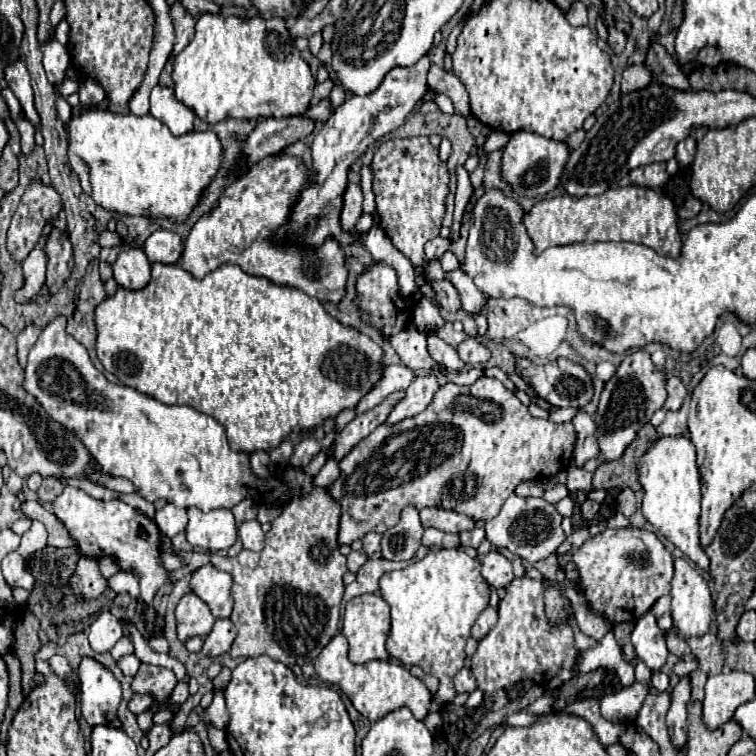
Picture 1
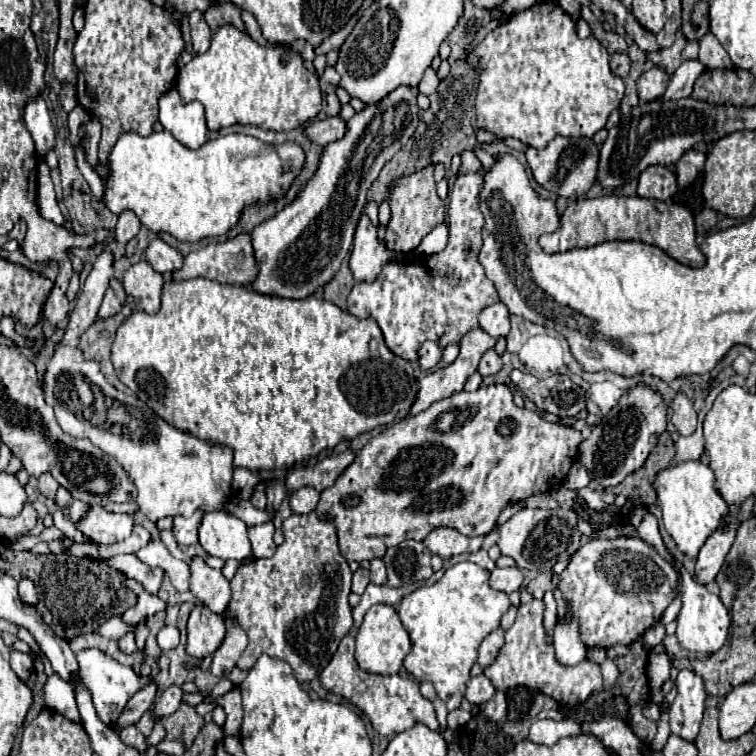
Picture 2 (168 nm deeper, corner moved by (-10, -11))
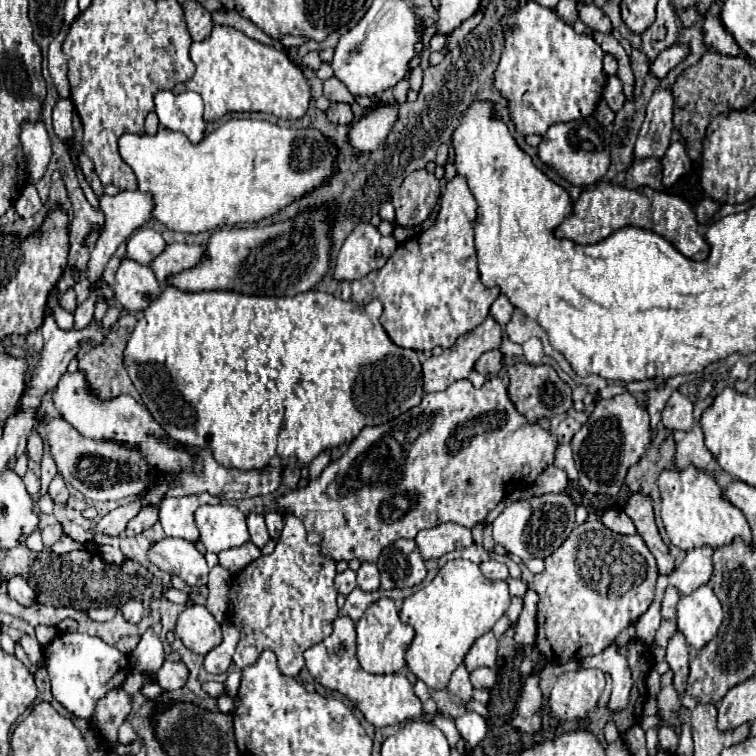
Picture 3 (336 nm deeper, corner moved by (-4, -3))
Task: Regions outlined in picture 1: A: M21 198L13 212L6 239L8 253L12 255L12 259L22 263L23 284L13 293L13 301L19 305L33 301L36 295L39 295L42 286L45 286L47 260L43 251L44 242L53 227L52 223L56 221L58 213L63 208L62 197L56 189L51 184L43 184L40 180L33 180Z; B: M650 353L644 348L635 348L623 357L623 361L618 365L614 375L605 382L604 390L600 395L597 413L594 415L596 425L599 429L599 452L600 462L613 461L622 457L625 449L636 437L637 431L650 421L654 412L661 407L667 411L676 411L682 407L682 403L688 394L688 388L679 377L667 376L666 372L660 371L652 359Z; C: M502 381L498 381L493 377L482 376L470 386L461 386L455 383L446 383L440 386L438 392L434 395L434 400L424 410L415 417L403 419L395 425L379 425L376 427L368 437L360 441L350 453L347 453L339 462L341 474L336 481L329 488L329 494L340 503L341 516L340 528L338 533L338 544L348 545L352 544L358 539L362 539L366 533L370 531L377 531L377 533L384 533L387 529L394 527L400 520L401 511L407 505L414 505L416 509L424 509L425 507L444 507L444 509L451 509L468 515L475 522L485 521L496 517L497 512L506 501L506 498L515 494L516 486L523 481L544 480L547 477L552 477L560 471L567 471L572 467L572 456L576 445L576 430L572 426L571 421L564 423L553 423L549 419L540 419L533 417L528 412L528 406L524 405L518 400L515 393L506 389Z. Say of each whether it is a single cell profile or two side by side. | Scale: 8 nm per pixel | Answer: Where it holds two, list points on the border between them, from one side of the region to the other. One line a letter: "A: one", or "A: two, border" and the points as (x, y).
A: two, border (51, 224), (48, 223), (42, 229), (37, 243), (23, 259), (23, 262)
B: two, border (667, 376), (665, 382), (666, 398), (663, 406)
C: one

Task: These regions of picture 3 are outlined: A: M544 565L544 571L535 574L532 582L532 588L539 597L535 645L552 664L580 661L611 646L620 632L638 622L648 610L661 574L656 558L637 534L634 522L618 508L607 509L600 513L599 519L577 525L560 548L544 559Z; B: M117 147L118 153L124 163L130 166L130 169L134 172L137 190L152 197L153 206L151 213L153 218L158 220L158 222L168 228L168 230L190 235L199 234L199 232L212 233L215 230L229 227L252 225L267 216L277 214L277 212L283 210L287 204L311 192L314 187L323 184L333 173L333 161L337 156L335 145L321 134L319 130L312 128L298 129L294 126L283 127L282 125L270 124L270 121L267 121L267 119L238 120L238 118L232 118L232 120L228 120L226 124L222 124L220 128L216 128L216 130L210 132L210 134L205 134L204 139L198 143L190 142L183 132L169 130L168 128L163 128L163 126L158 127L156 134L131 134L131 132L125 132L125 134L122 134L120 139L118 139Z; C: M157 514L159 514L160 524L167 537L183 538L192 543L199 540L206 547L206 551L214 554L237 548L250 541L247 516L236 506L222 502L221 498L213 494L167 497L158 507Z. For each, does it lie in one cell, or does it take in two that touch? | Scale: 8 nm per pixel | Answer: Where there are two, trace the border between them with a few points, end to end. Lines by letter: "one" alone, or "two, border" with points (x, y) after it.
A: two, border (599, 519), (605, 527), (618, 533), (636, 533)
B: one
C: two, border (221, 503), (202, 504), (195, 511), (193, 517), (199, 533), (199, 539)

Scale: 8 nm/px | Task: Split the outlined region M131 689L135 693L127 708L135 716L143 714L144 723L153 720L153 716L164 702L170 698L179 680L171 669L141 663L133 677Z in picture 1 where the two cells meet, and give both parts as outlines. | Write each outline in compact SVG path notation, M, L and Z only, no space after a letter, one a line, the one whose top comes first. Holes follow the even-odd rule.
M141 663L136 676L133 677L131 689L135 694L153 697L153 704L143 713L144 723L153 720L153 716L164 702L170 698L179 680L171 669Z
M134 694L128 702L127 708L135 716L140 716L145 711L148 711L153 704L153 697L149 695Z

